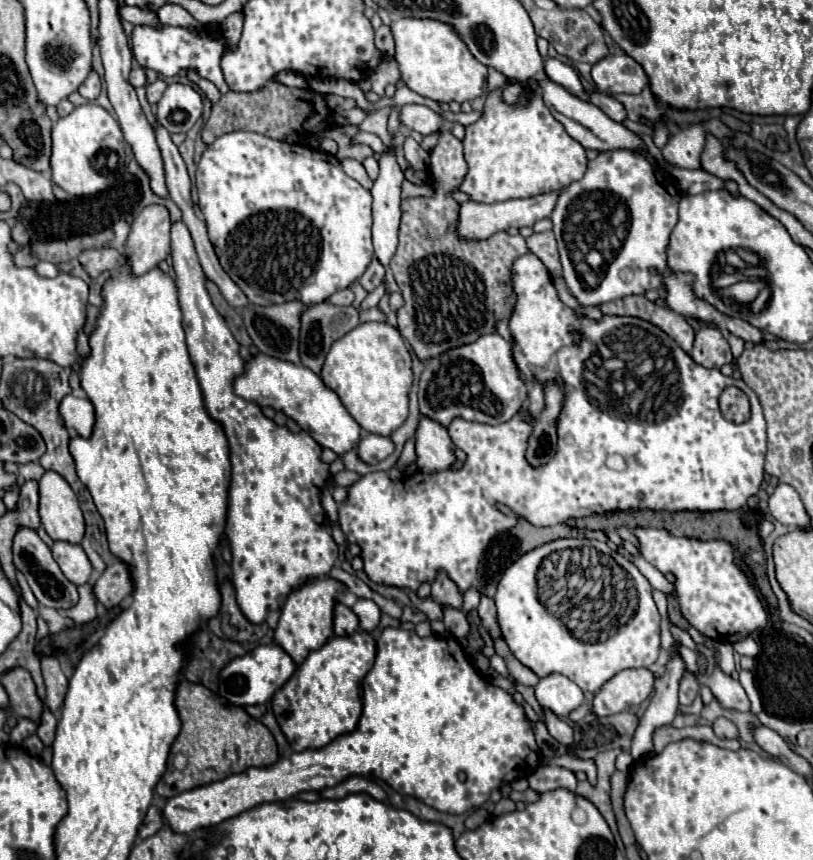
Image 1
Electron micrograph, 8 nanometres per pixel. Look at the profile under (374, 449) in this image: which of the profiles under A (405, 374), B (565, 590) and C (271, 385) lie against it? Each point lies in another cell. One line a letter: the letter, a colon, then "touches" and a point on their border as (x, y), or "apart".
A: touches (376, 433)
B: apart
C: touches (360, 440)

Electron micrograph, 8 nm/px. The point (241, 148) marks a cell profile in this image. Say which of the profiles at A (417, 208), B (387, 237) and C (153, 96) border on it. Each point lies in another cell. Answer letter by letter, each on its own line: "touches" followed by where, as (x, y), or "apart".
A: apart
B: touches (371, 224)
C: apart

